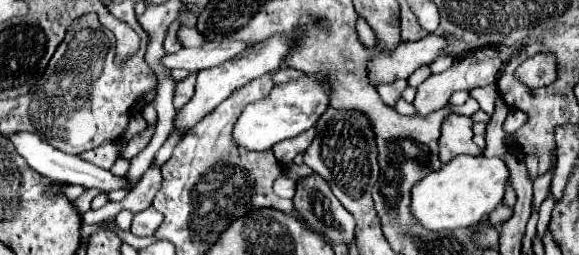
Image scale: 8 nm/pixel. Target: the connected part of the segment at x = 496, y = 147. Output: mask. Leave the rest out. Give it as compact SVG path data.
M495 102L495 112L487 124L487 148L485 156L503 156L505 154L505 136L507 132L503 130L503 122L507 118L507 104L505 102Z

